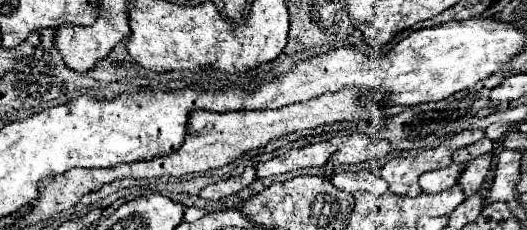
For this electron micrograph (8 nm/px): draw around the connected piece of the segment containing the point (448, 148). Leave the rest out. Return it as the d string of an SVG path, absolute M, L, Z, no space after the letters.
M466 133L454 135L452 139L444 141L436 149L426 149L418 151L408 157L394 157L382 167L382 177L388 181L390 191L396 195L406 195L406 197L418 197L422 193L418 179L422 173L444 169L452 163L452 153L466 145Z

